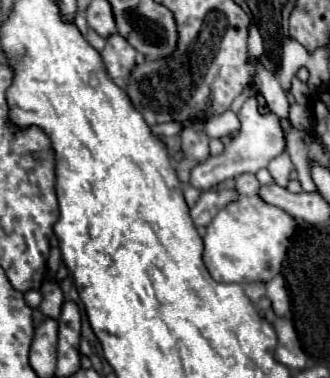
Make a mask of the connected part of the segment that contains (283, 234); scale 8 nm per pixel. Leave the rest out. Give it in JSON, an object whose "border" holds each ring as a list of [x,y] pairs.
{"border":[[[240,174],[234,186],[238,198],[224,206],[208,224],[204,236],[204,262],[218,282],[268,282],[280,274],[290,236],[296,230],[296,220],[282,208],[266,204],[258,190],[260,182],[254,174]]]}

